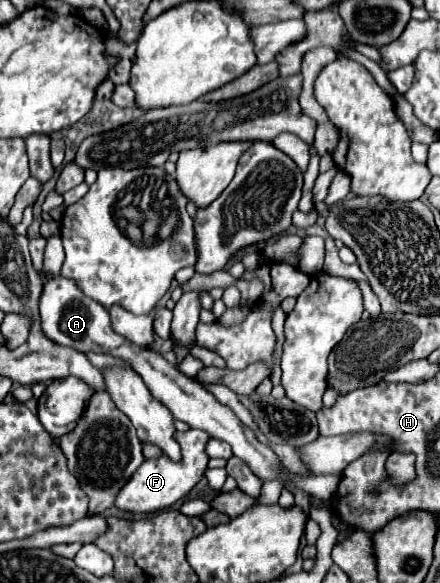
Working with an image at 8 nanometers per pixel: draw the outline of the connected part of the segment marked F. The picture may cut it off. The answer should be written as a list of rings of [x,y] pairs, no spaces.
[[[189,429],[187,433],[177,433],[177,441],[183,447],[183,459],[179,463],[173,463],[167,455],[161,455],[159,459],[145,461],[117,493],[115,507],[127,513],[155,513],[171,507],[175,501],[185,497],[207,469],[207,461],[209,461],[209,457],[205,455],[207,439],[209,435],[205,431]]]

